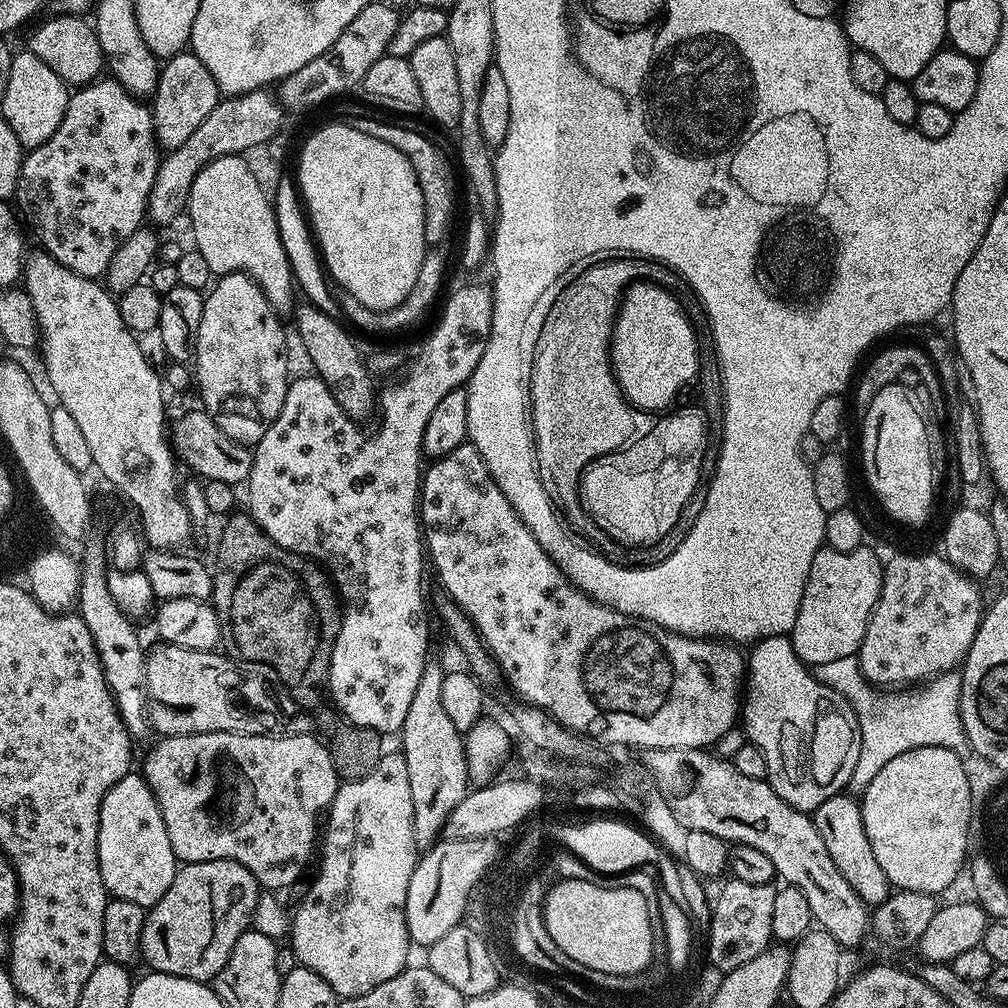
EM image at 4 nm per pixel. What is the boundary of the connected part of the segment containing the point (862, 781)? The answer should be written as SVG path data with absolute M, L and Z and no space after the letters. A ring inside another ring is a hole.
M856 656L837 658L835 662L822 662L815 665L814 671L818 682L830 686L830 690L838 690L846 702L854 710L860 727L860 749L858 750L858 763L854 766L852 775L851 791L863 794L870 786L874 774L890 762L890 758L898 758L898 754L906 754L915 748L945 748L951 752L961 754L969 751L966 730L962 726L960 717L960 672L953 670L944 672L930 681L921 683L919 686L909 687L907 690L881 690L871 684L860 670L860 662Z

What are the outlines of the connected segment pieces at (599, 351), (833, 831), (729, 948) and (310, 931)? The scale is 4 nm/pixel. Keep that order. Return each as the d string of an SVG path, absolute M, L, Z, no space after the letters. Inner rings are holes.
M604 254L599 258L587 256L586 259L571 264L566 275L554 289L557 296L551 297L552 305L549 306L540 328L538 327L536 348L532 352L534 362L530 370L528 398L532 435L536 441L536 465L544 488L548 484L548 472L556 472L552 480L572 480L572 488L580 490L580 476L586 465L597 460L599 456L619 452L629 441L641 435L641 417L616 385L610 359L612 325L616 323L620 297L623 296L625 288L633 282L661 284L680 301L693 325L707 325L708 315L704 313L703 304L696 299L695 290L673 268L658 260L649 260L635 254Z
M841 794L834 798L826 798L822 806L811 813L818 834L822 834L822 842L826 842L826 850L830 850L830 858L834 858L834 866L838 866L838 874L846 878L865 904L875 906L881 904L890 894L890 885L886 874L882 874L882 866L878 866L878 858L874 858L874 846L870 846L870 838L866 838L866 826L862 822L860 800L852 794Z
M735 878L725 879L724 882L716 896L716 905L712 908L712 925L708 928L706 941L707 963L712 963L720 974L733 972L769 948L772 940L770 918L777 889L775 883L751 884Z
M400 750L385 751L369 772L351 782L341 783L332 806L326 813L322 843L318 848L320 869L317 870L316 881L309 886L300 909L291 917L290 946L297 961L303 967L314 970L314 974L326 981L337 997L370 994L374 986L390 982L390 978L409 967L410 941L404 911L406 890L410 890L410 874L414 874L418 859L413 818L410 774L407 773L404 754Z

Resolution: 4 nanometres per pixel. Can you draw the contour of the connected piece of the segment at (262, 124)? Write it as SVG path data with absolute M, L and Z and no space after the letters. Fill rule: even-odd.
M268 88L221 99L220 104L210 110L206 122L202 122L202 126L190 134L185 144L171 149L163 157L156 181L148 195L147 219L153 220L153 225L172 224L179 216L181 219L188 207L190 186L194 186L194 178L198 178L202 169L220 156L238 156L250 151L252 147L267 145L270 141L268 139L283 126L284 115L286 109L279 95Z

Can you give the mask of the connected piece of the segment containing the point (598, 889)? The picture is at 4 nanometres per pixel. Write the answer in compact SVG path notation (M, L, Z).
M560 878L548 888L548 894L548 926L560 947L572 952L576 960L584 960L592 968L604 968L609 974L633 977L651 965L650 919L638 890L603 888L588 878Z

